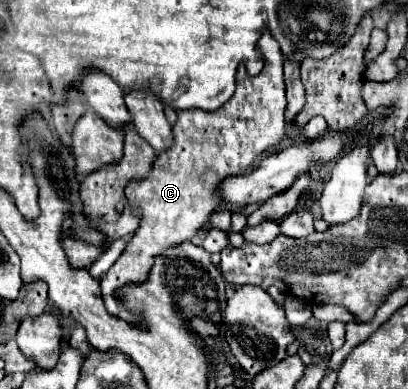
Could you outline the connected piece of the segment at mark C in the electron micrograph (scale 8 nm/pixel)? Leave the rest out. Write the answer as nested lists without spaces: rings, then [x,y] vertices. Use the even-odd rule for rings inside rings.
[[[269,29],[263,31],[259,39],[259,53],[265,59],[265,65],[261,73],[249,75],[245,67],[237,69],[237,89],[233,97],[221,105],[217,111],[203,111],[203,109],[187,109],[187,111],[177,111],[177,123],[173,125],[173,145],[159,153],[153,161],[153,167],[145,179],[135,179],[127,185],[125,195],[133,207],[139,207],[143,211],[141,215],[141,225],[135,231],[133,239],[127,243],[125,251],[121,257],[115,261],[115,265],[101,277],[101,293],[105,307],[111,315],[119,315],[121,319],[133,323],[133,317],[117,305],[115,291],[121,289],[121,285],[127,283],[141,283],[145,281],[153,257],[161,255],[169,245],[177,245],[181,241],[191,241],[195,237],[195,231],[201,229],[207,223],[207,217],[211,211],[221,209],[221,201],[213,199],[213,191],[217,183],[229,175],[243,175],[255,161],[257,155],[261,155],[267,147],[273,147],[275,143],[281,141],[285,133],[285,77],[283,77],[283,53],[279,43],[273,39]]]

